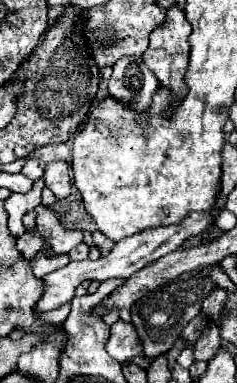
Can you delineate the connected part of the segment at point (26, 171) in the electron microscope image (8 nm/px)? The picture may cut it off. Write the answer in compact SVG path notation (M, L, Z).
M29 160L21 172L33 181L37 181L44 175L43 168L35 160Z

